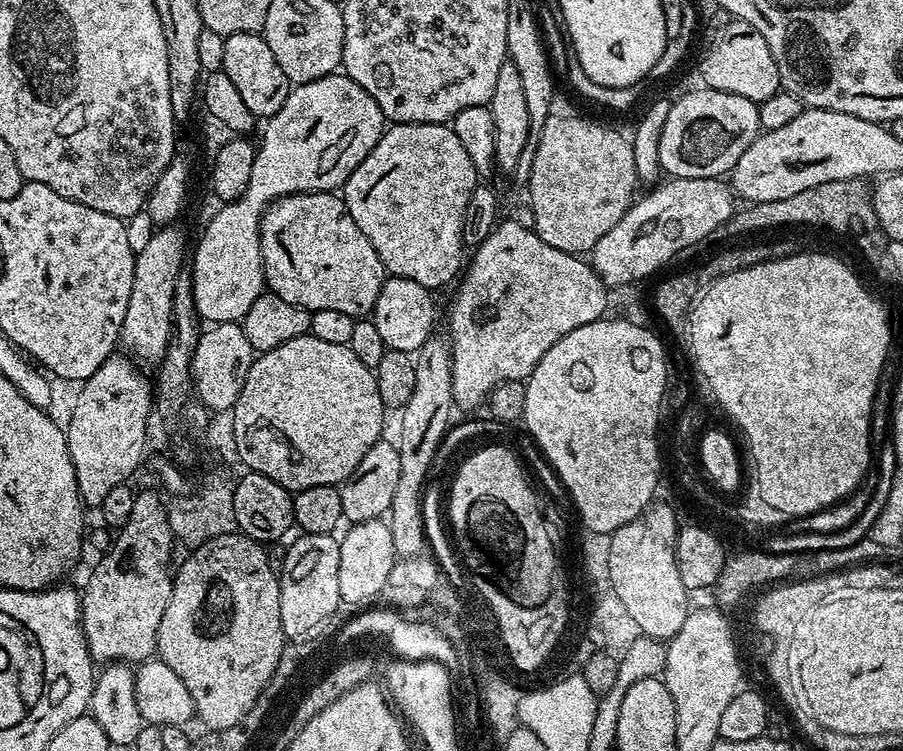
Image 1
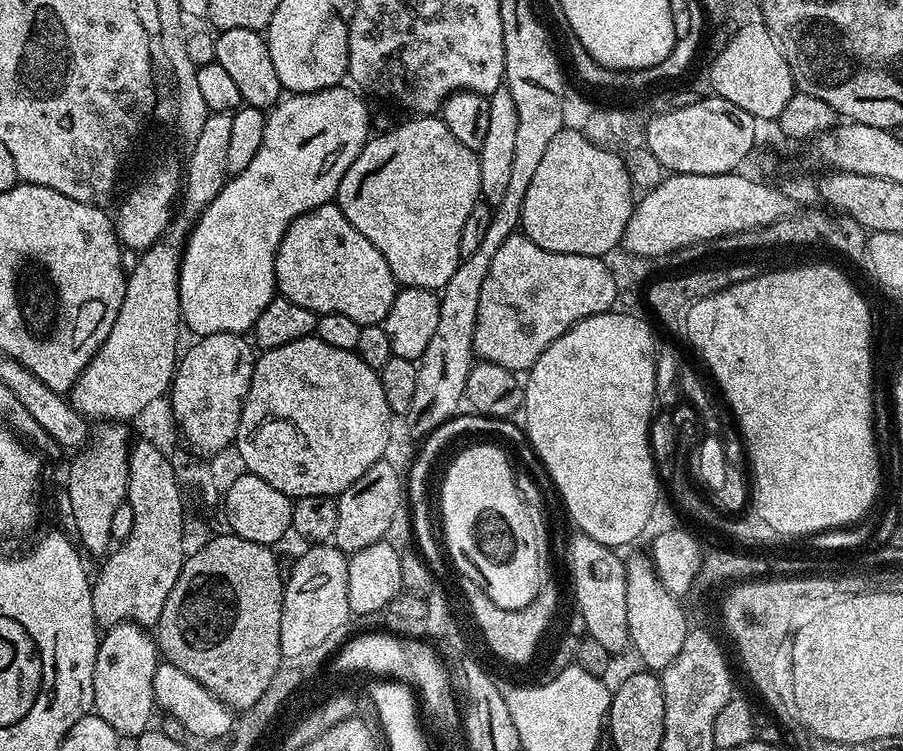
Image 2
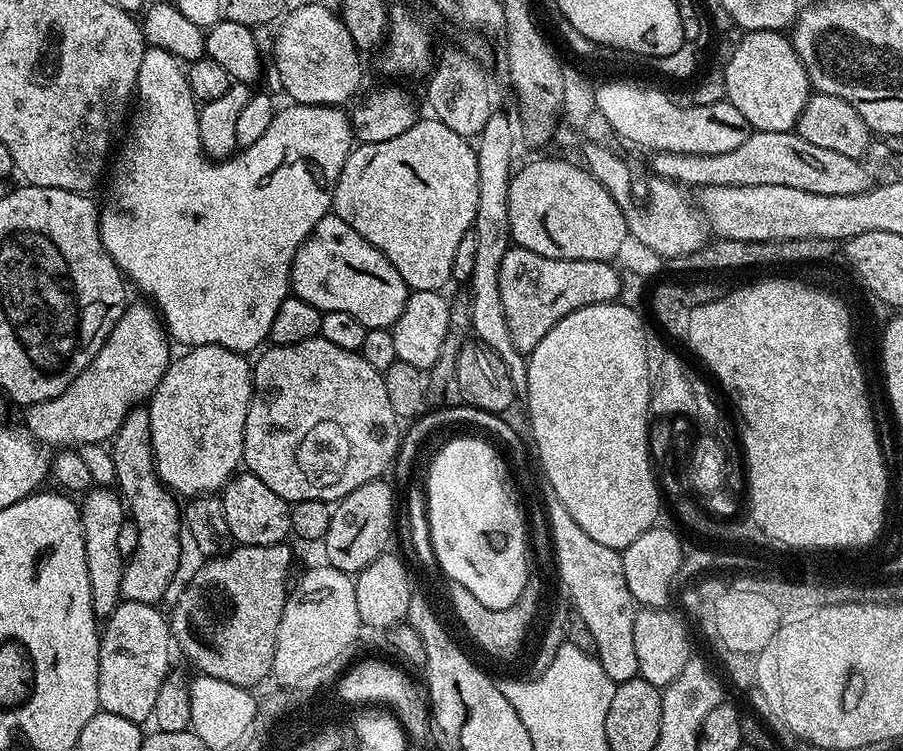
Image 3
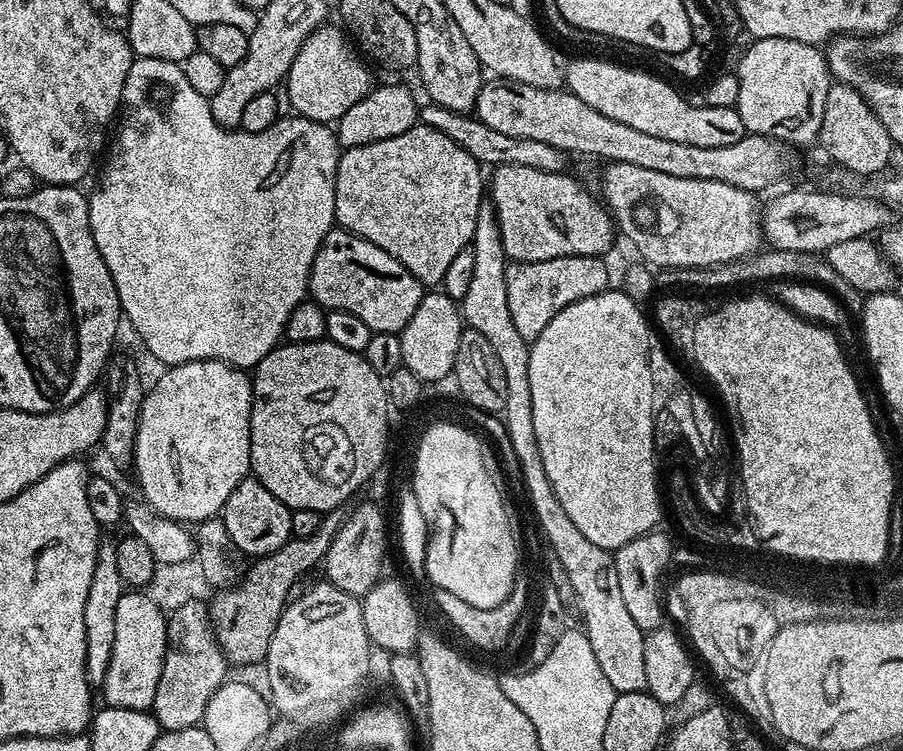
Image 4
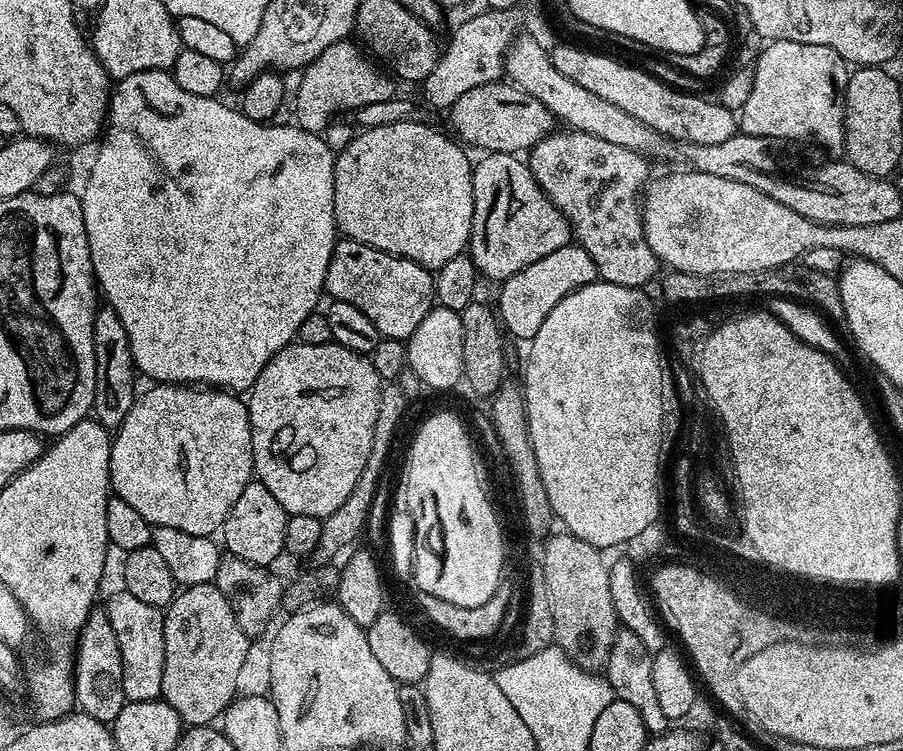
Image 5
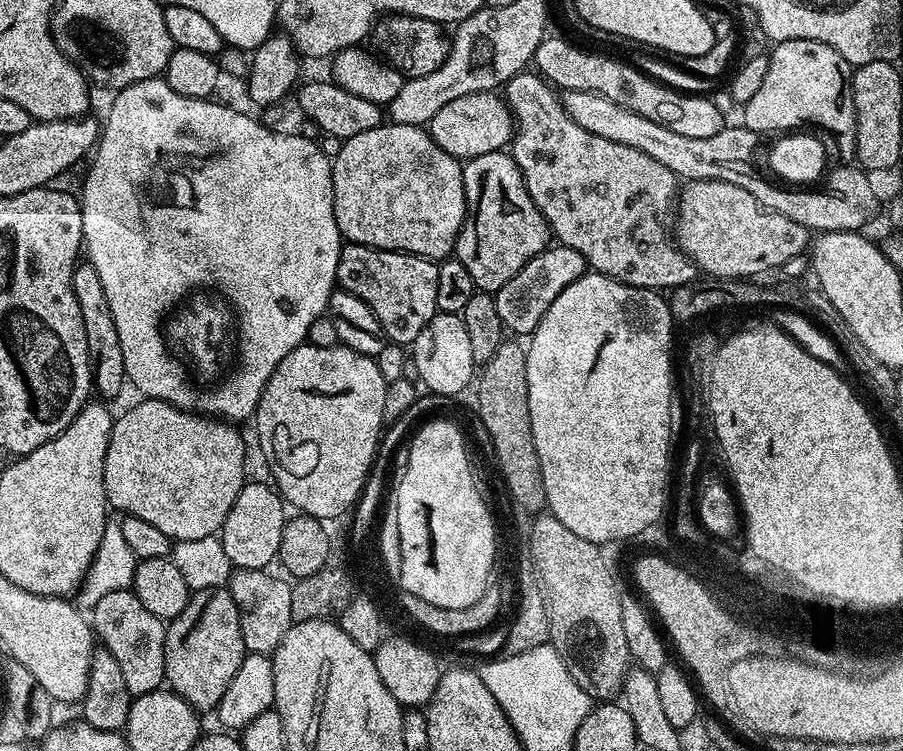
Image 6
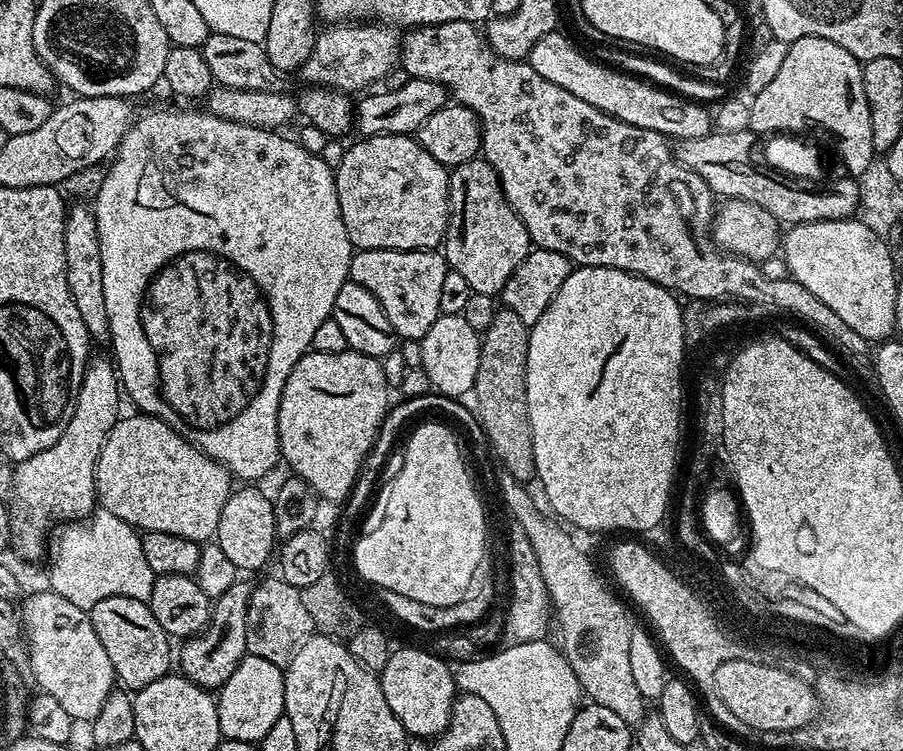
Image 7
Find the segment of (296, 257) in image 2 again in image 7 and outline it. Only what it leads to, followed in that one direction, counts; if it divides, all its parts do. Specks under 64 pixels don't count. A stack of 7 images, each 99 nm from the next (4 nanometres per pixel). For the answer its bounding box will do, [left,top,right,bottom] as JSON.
[348,248,448,342]

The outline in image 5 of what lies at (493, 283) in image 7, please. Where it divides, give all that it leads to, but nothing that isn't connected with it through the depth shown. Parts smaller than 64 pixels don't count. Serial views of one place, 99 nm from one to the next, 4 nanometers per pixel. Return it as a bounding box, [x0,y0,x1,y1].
[470,152,574,282]

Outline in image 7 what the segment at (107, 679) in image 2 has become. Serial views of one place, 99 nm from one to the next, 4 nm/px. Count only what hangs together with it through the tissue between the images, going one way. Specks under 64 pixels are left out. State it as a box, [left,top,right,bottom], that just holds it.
[90,596,174,690]

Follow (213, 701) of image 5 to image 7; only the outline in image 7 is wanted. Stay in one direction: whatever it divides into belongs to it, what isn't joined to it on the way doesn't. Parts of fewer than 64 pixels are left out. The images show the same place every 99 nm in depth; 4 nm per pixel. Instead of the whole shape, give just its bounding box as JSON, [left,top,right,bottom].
[178,582,253,690]

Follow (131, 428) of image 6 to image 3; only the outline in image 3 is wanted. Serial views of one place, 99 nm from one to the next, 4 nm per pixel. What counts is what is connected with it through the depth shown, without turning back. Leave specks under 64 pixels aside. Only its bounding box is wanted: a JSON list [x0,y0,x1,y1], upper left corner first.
[146,346,252,498]

